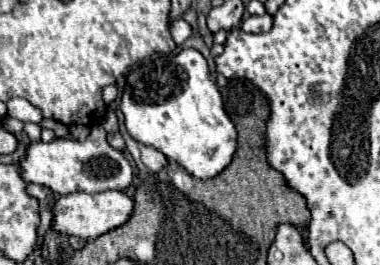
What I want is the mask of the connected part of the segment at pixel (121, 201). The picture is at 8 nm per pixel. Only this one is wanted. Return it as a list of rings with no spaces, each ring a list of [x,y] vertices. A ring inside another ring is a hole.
[[[104,190],[104,192],[96,192],[96,194],[86,194],[86,192],[66,194],[66,196],[56,198],[56,204],[52,208],[50,228],[54,232],[66,234],[66,236],[78,236],[78,238],[90,240],[112,228],[122,226],[128,220],[132,206],[134,206],[132,198],[128,198],[124,192],[118,192],[118,190]]]

